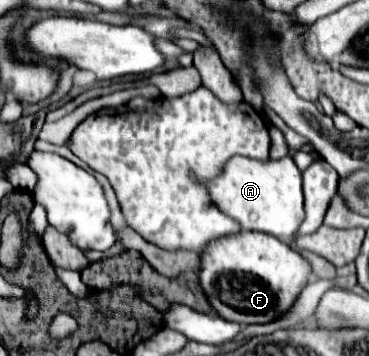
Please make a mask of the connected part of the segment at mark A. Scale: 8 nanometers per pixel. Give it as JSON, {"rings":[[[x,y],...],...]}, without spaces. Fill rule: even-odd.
{"rings":[[[290,156],[278,161],[258,161],[250,157],[232,157],[222,167],[222,173],[206,181],[206,189],[214,205],[238,221],[242,229],[260,231],[290,243],[304,219],[304,197],[302,197],[302,173]]]}

